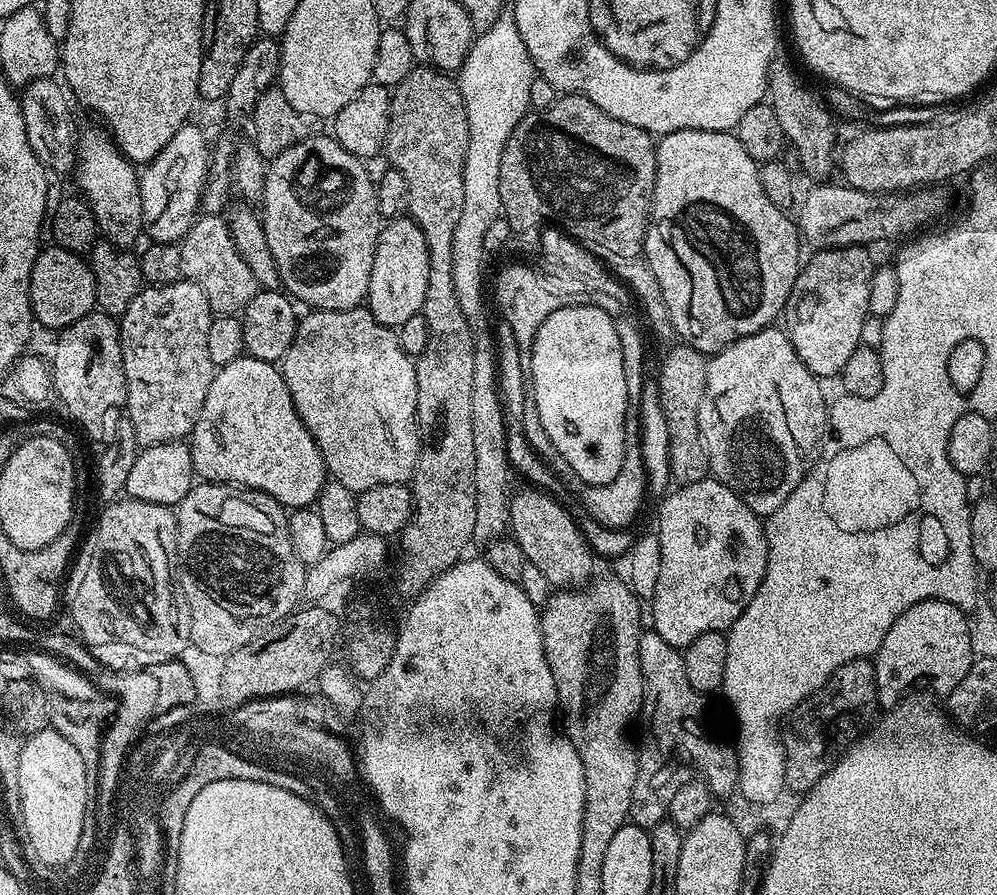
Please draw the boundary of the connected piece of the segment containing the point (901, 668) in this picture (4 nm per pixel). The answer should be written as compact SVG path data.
M923 600L903 612L890 626L882 646L874 657L876 665L876 702L881 709L891 710L915 688L929 688L940 698L966 678L974 659L971 650L969 617L965 609L941 600Z

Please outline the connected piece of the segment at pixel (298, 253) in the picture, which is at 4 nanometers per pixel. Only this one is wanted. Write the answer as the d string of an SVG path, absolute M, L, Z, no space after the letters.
M331 134L307 136L302 142L282 150L282 154L267 161L263 206L266 242L270 246L270 254L274 254L274 266L278 266L283 291L293 301L301 305L309 304L309 309L322 312L345 312L365 303L382 217L376 186L370 182L363 160L350 154L350 150L342 150L340 143Z

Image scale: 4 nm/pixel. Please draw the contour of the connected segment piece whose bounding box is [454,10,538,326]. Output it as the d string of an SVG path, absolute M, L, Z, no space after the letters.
M510 10L501 11L498 22L473 39L458 69L460 93L470 126L470 146L466 150L464 167L462 218L458 218L458 230L454 230L454 294L458 294L458 306L462 306L462 314L466 314L468 323L473 326L479 325L484 316L485 233L502 212L502 150L506 150L514 126L518 126L530 111L530 86L537 76L526 42L522 42L522 34L518 34L516 19Z

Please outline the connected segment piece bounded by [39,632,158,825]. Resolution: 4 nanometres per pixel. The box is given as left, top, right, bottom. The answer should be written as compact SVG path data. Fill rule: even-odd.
M48 632L41 638L39 647L45 652L51 652L59 660L63 660L65 664L77 668L79 672L83 672L85 676L90 677L97 689L111 694L118 701L116 715L112 717L108 727L104 729L104 737L100 739L100 757L94 773L94 816L96 812L94 820L97 824L106 825L110 820L108 803L111 800L112 789L115 787L116 776L122 775L119 766L125 763L121 757L124 755L124 750L127 749L129 741L132 740L133 736L136 736L136 732L140 730L140 725L144 724L150 710L154 708L158 688L154 688L156 682L143 670L115 672L112 668L103 668L102 665L96 664L95 658L88 653L90 651L89 645L81 642L75 635L72 636L67 636L64 632Z

